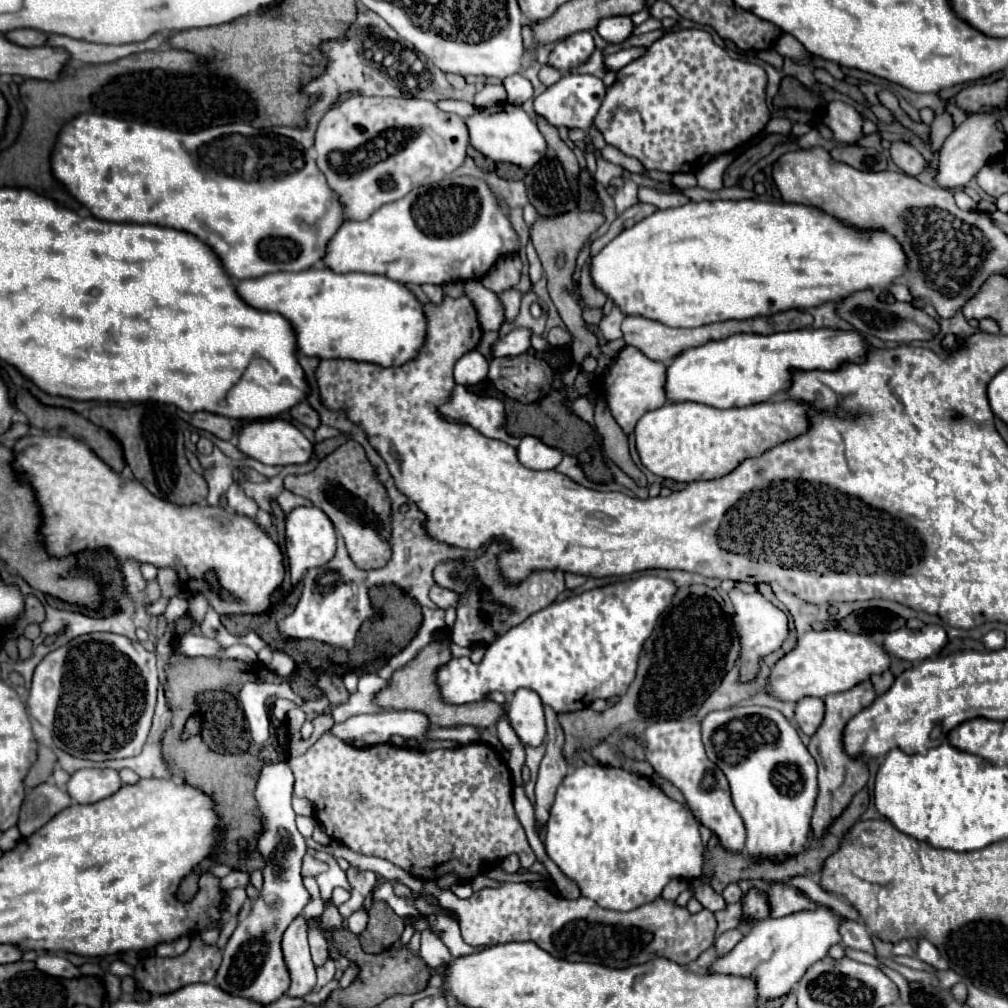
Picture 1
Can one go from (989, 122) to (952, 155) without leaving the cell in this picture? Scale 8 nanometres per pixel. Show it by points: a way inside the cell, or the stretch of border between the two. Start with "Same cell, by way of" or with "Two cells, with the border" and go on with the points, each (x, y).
Same cell, by way of (954, 155)

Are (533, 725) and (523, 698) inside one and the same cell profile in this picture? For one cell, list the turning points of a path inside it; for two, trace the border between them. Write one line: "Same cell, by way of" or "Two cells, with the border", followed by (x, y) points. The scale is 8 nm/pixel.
Same cell, by way of (534, 710)

